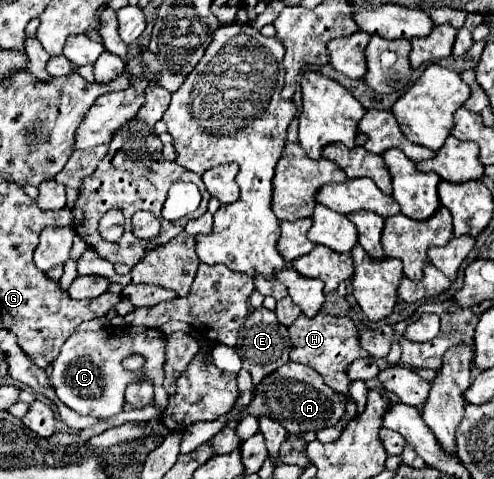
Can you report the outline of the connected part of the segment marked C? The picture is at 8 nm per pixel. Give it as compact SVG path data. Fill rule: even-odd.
M123 325L123 329L107 327L93 333L73 333L65 341L65 347L61 347L59 357L53 361L51 365L53 371L49 381L59 401L63 401L69 409L81 415L97 417L97 419L107 419L123 411L123 397L125 397L127 385L135 381L149 381L155 389L155 407L159 413L163 413L169 401L169 395L163 387L165 361L167 361L165 335L159 329L129 327L129 325ZM133 353L139 353L145 357L145 367L141 375L125 371L121 365L123 357Z

